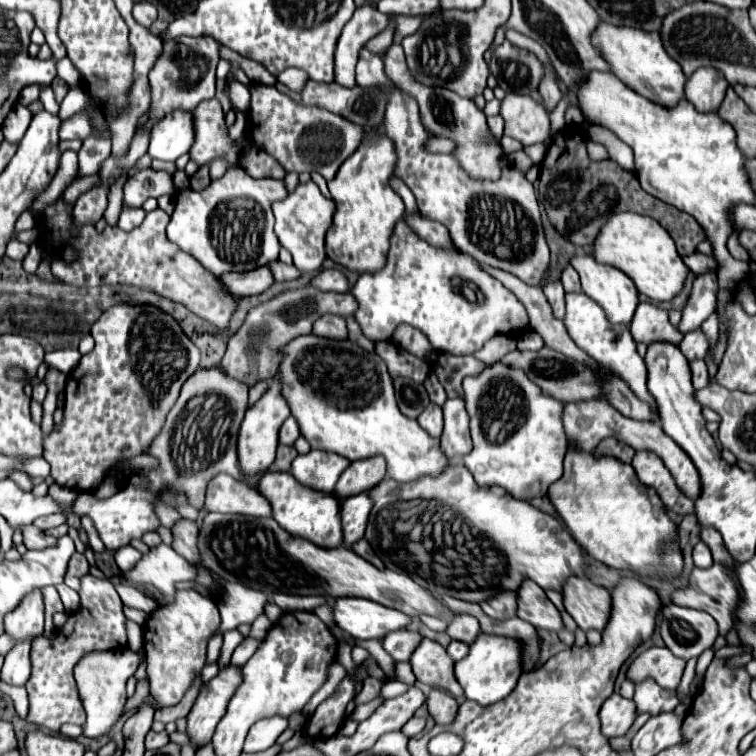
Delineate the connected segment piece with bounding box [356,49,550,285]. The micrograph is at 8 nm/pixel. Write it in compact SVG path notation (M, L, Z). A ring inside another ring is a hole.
M368 49L360 51L356 81L360 87L380 85L388 93L392 91L384 125L398 151L394 173L414 193L418 211L434 221L444 223L460 251L472 255L484 265L508 271L528 285L540 285L542 275L550 263L550 251L544 239L540 209L532 183L516 169L504 169L500 181L474 181L452 155L428 153L424 149L428 135L422 127L418 105L404 91L396 89L394 83L386 77L380 55L370 53Z

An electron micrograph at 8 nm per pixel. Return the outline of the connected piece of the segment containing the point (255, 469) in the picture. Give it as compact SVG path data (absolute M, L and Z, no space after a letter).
M274 379L270 389L262 395L262 399L246 411L246 417L242 423L244 427L240 427L240 433L238 433L238 467L246 477L258 475L272 465L276 457L276 447L278 447L278 431L288 415L290 415L290 409L280 395L280 381Z

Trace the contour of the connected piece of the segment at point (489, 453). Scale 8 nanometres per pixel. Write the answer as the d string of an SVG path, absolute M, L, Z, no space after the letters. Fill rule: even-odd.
M502 363L486 367L478 377L464 379L464 401L470 415L470 433L474 441L472 453L464 457L464 465L470 469L480 485L498 485L516 499L530 499L546 495L550 483L562 477L562 461L568 449L566 433L562 425L562 403L546 397L538 387L520 371Z

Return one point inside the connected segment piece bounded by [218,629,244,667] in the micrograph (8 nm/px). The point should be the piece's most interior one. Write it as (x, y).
(231, 639)

